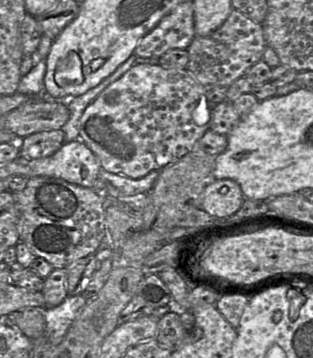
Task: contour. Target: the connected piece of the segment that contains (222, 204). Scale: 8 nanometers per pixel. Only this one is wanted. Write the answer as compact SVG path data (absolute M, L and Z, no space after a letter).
M230 179L212 180L203 192L203 208L217 218L227 218L235 214L244 201L238 183Z

